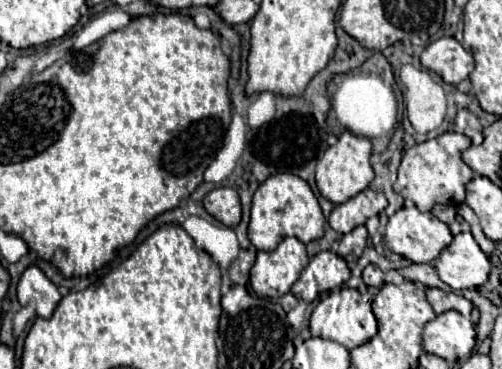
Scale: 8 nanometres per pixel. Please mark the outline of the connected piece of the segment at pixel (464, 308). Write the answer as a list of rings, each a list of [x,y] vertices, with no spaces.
[[[429,288],[427,300],[429,300],[431,308],[435,310],[435,314],[441,314],[441,312],[447,312],[447,310],[457,310],[463,316],[469,316],[469,312],[473,308],[473,304],[467,298],[463,298],[461,294],[445,292],[445,290],[439,290],[439,288]]]

